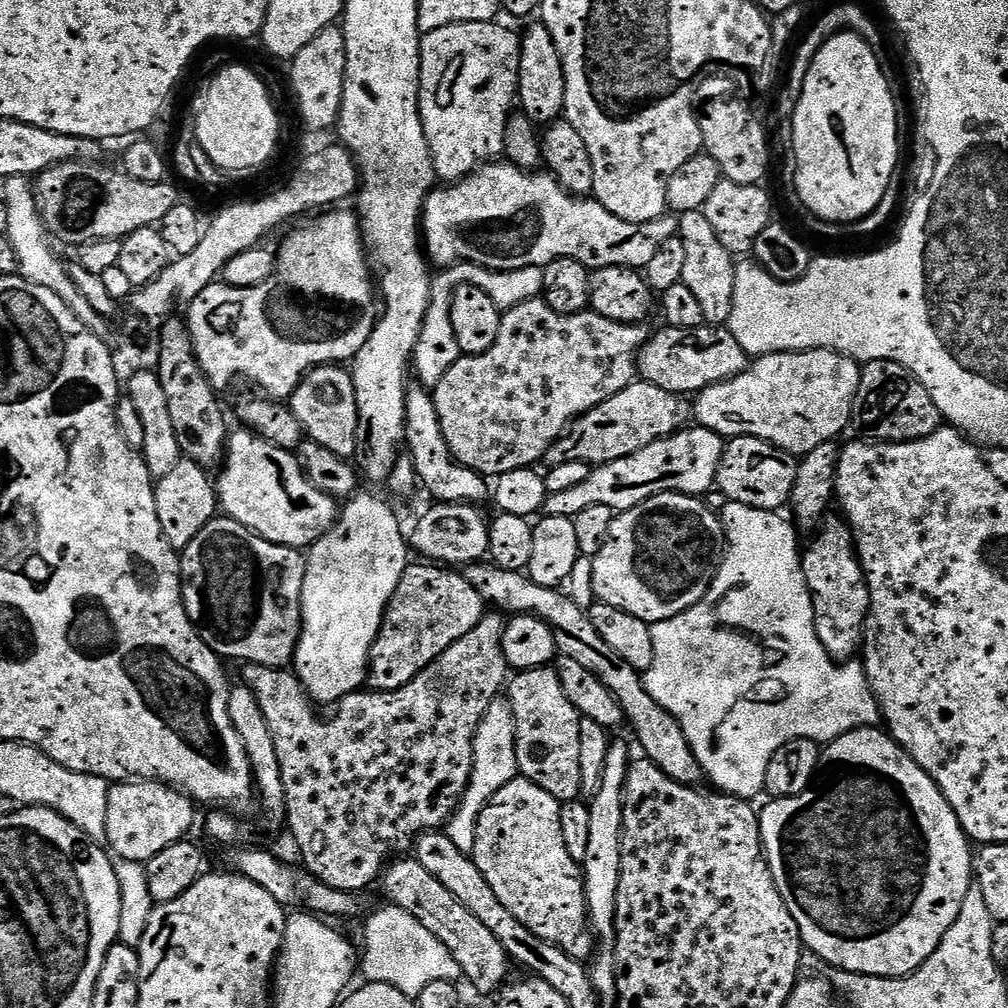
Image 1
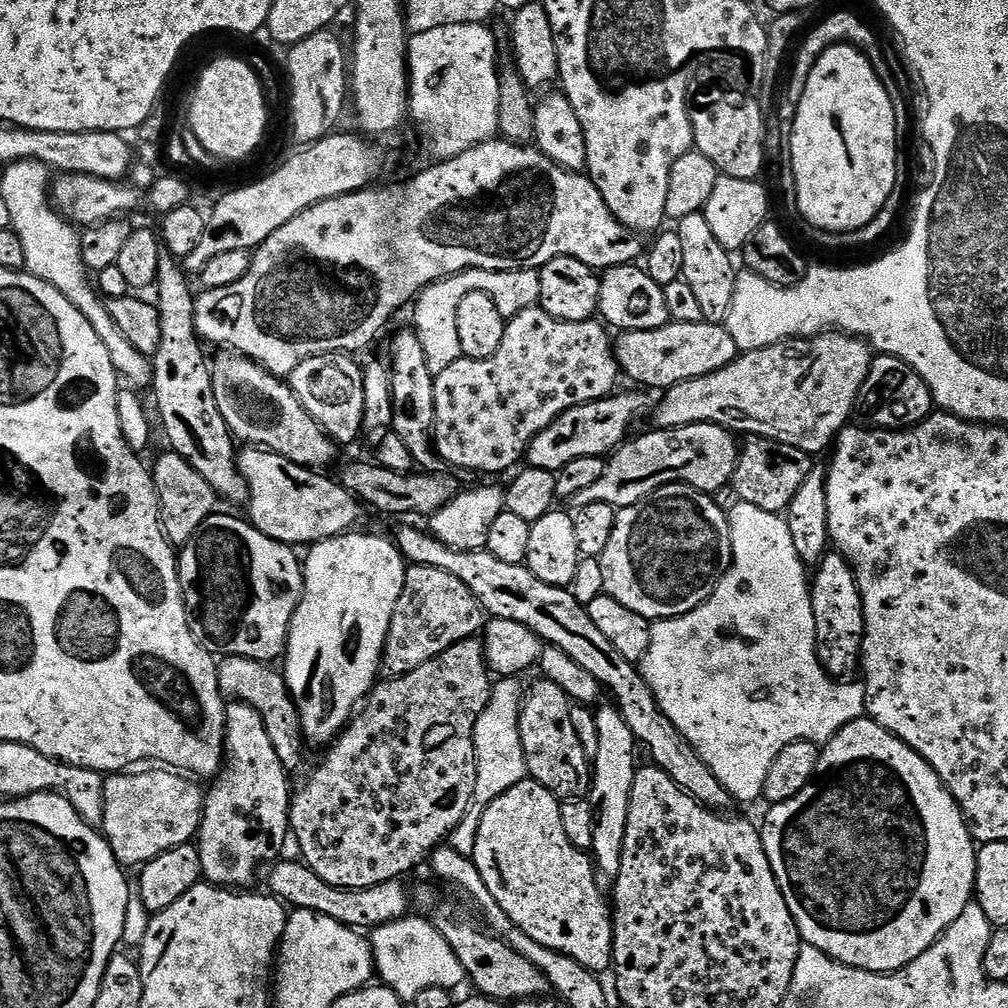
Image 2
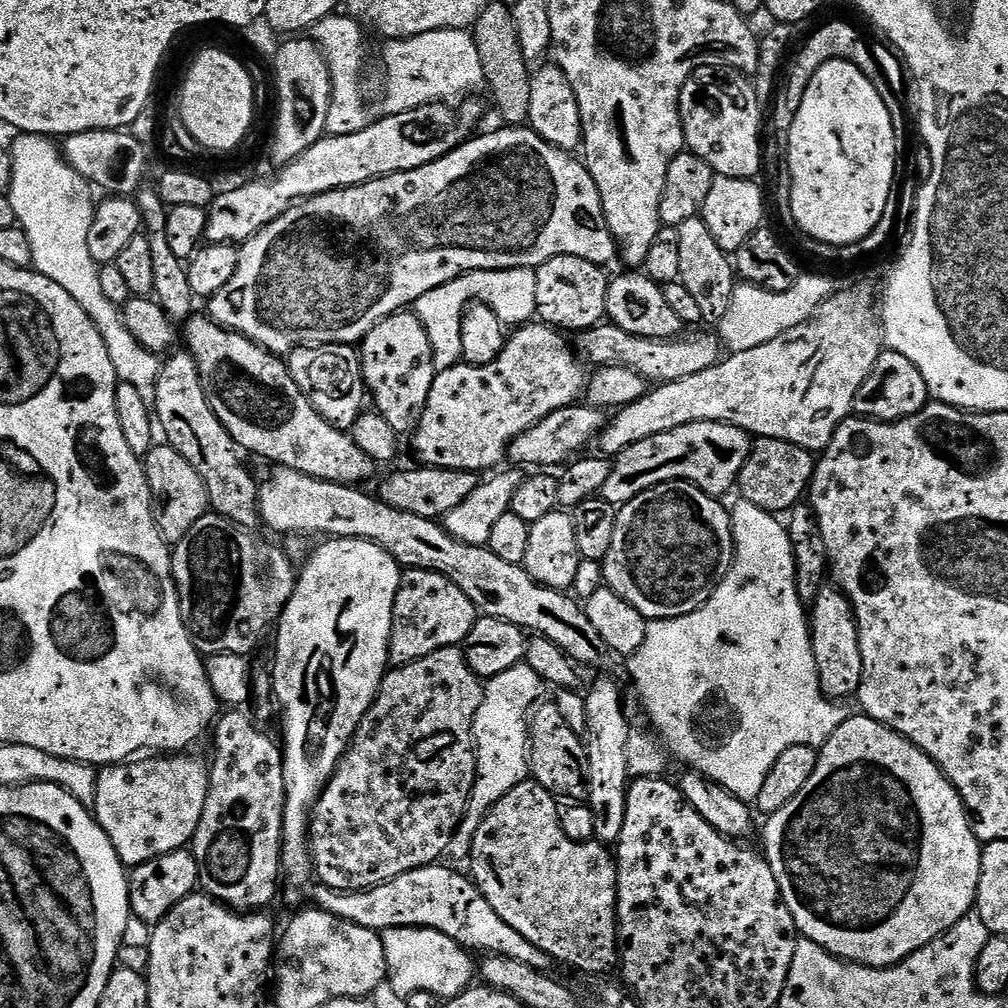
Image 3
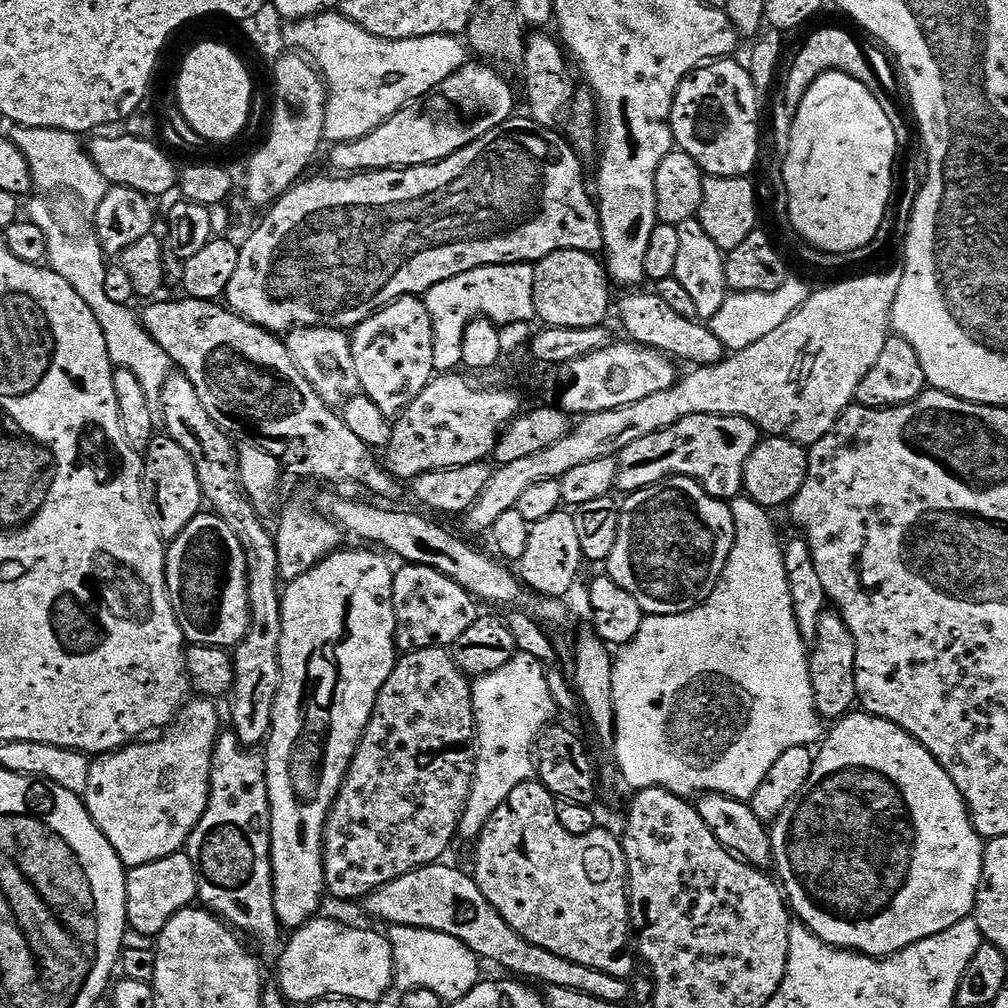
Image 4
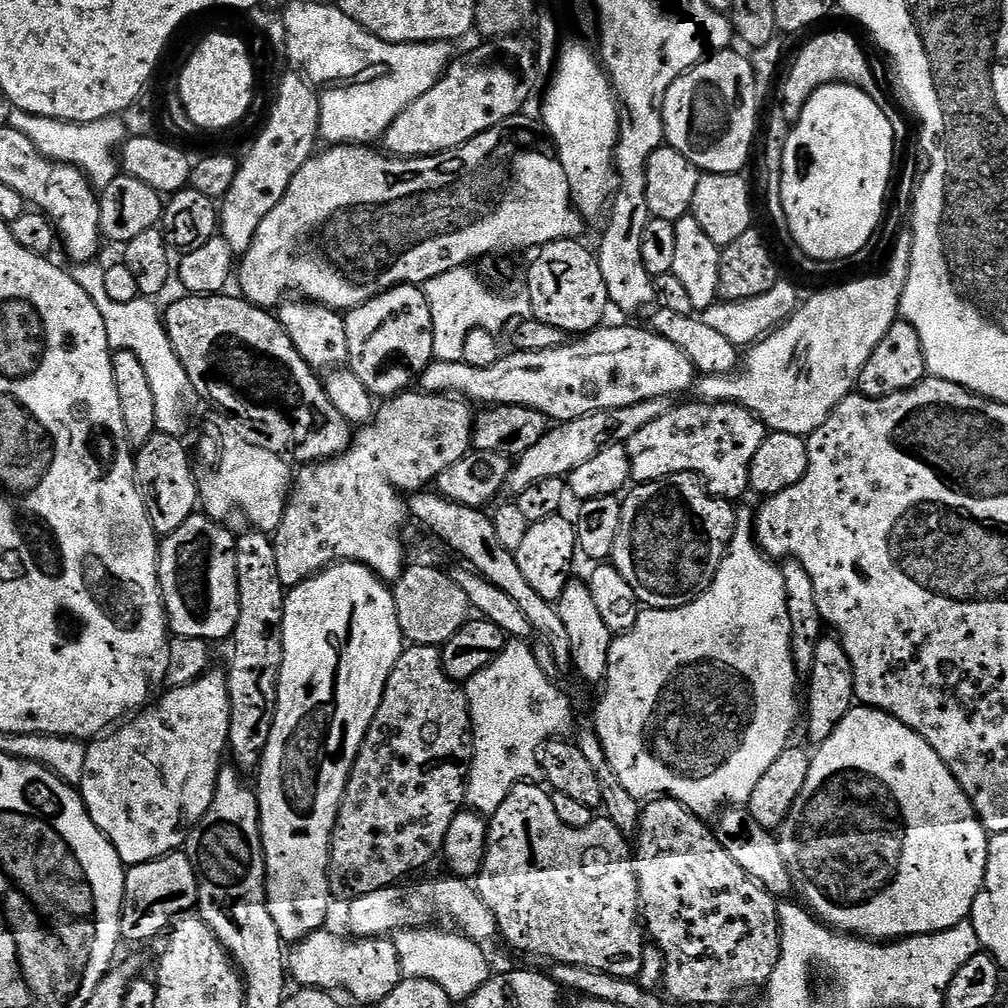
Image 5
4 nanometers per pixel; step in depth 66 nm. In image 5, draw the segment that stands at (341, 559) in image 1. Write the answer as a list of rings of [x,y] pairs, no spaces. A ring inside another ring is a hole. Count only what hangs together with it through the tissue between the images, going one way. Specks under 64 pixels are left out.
[[[334,564],[325,568],[316,576],[291,589],[284,597],[284,621],[282,622],[282,666],[280,681],[276,691],[276,713],[274,726],[270,730],[270,738],[266,742],[264,758],[260,762],[258,777],[258,799],[260,802],[260,837],[264,847],[264,865],[266,866],[266,894],[270,906],[270,918],[274,918],[274,926],[278,926],[278,934],[285,942],[299,942],[310,934],[321,931],[328,920],[328,907],[334,904],[334,897],[328,885],[328,855],[332,849],[332,831],[340,813],[340,803],[348,785],[354,762],[360,753],[362,742],[366,738],[366,730],[370,730],[370,722],[382,702],[382,694],[386,682],[396,665],[396,659],[404,653],[406,641],[398,626],[398,614],[394,606],[392,588],[370,569],[361,564]]]

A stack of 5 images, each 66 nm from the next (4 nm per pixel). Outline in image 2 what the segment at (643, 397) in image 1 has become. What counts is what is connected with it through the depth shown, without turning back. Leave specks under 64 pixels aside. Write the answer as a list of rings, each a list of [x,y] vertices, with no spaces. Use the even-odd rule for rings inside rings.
[[[639,391],[622,392],[566,410],[542,434],[534,438],[526,453],[527,463],[538,470],[558,473],[570,462],[574,462],[574,458],[607,457],[615,452],[629,439],[628,431],[632,423],[644,412],[644,400],[639,396]]]

